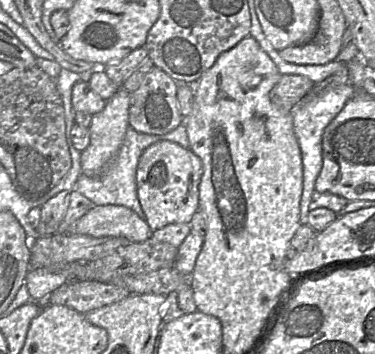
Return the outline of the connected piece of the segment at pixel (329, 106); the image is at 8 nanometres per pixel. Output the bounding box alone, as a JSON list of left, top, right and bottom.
[291,84,358,224]

